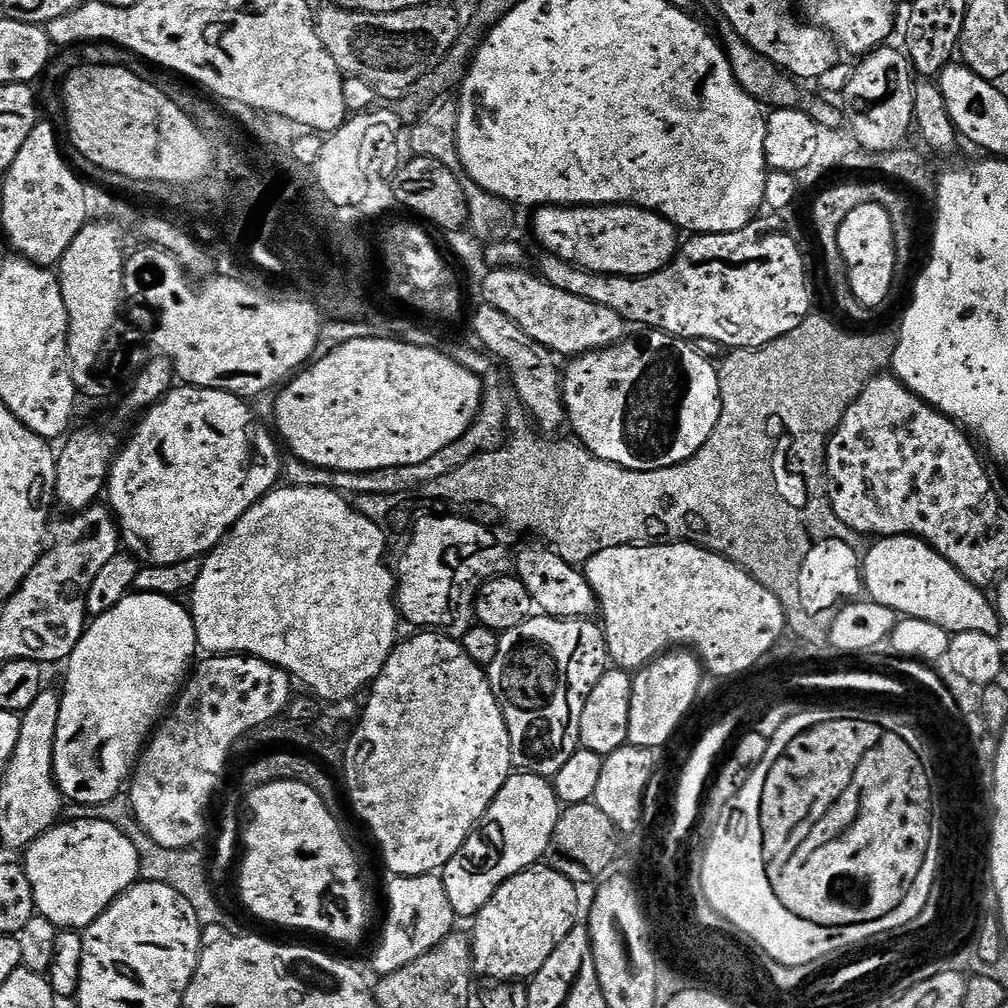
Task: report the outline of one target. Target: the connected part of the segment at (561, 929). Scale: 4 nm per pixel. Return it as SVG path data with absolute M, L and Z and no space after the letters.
M533 866L522 870L518 874L514 874L514 878L510 878L506 882L502 882L502 886L498 886L498 890L494 890L494 898L490 898L490 902L486 902L486 906L482 906L482 910L476 913L474 917L474 923L472 932L470 931L470 939L472 942L472 967L475 975L489 976L489 981L492 982L524 982L529 978L538 974L538 970L542 970L542 966L546 966L546 958L550 958L550 954L554 954L554 950L558 950L558 946L562 942L562 938L566 938L566 934L570 934L570 930L577 927L579 918L582 916L582 908L580 912L580 892L581 889L571 881L570 878L566 878L566 875L559 873L558 870L554 870L549 866Z

